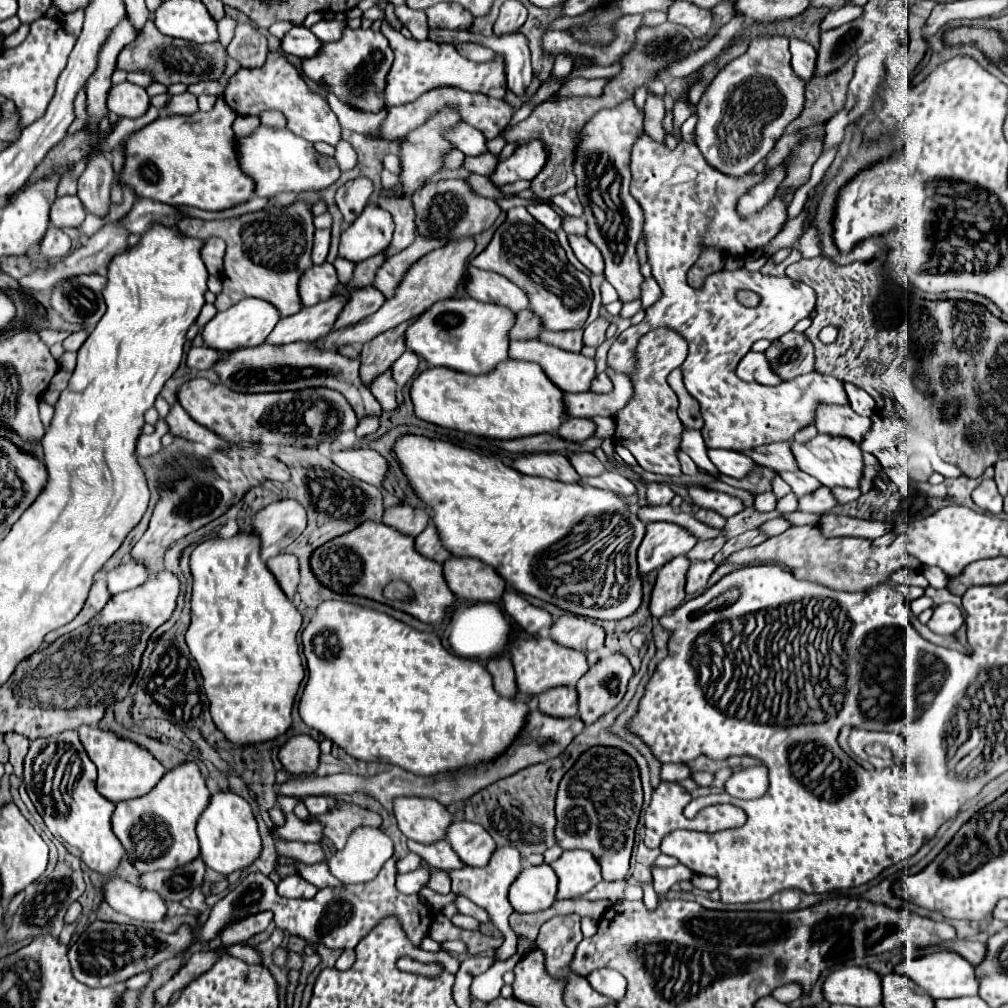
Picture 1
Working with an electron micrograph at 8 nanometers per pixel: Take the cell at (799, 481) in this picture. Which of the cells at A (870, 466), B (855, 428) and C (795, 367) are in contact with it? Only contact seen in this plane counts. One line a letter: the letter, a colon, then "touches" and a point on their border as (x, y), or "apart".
A: apart
B: apart
C: apart

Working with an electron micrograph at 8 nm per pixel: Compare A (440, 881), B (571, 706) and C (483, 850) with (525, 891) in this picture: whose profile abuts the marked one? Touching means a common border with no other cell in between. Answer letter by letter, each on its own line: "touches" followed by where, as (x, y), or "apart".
A: apart
B: apart
C: apart

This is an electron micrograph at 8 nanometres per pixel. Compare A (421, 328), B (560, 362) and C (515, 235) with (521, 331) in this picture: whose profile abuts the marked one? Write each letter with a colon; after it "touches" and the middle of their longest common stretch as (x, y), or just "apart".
A: touches (513, 326)
B: touches (524, 340)
C: touches (538, 315)

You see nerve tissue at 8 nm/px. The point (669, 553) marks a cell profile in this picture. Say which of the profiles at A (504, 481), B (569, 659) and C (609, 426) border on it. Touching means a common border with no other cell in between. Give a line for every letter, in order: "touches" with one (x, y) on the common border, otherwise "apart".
A: touches (636, 552)
B: apart
C: apart

